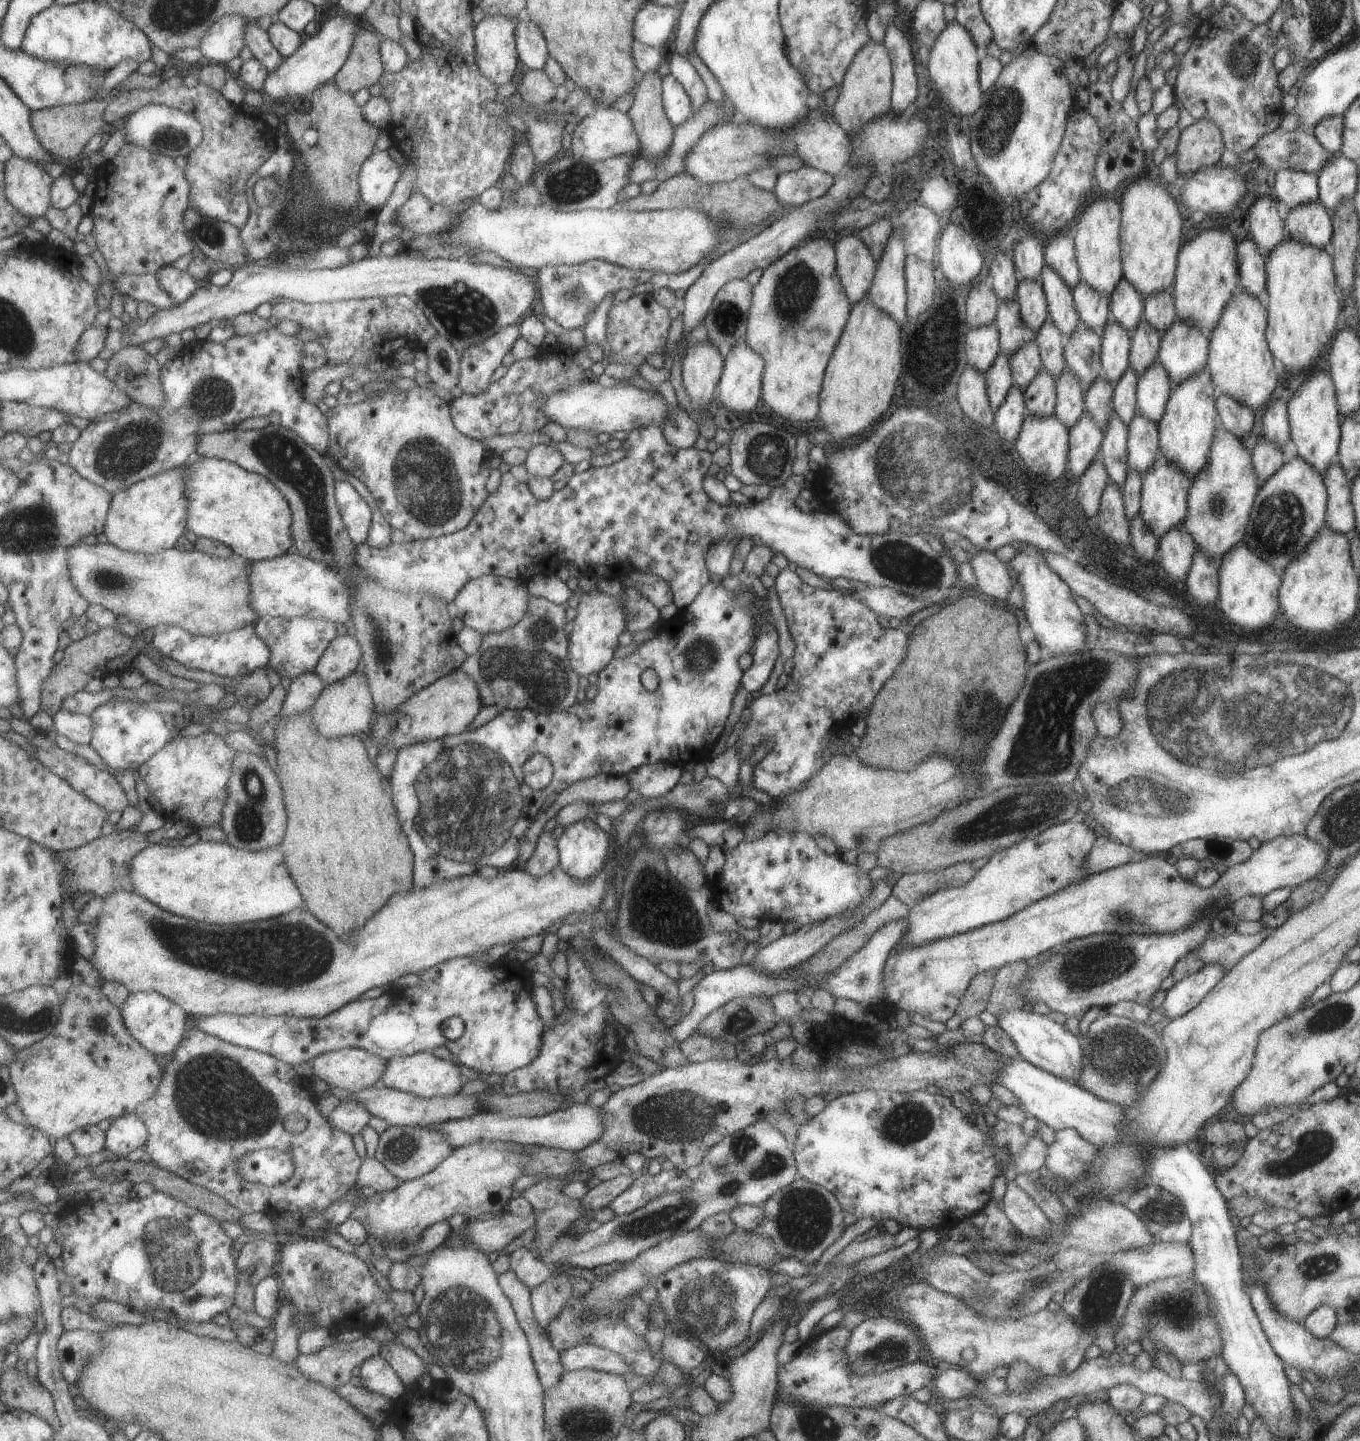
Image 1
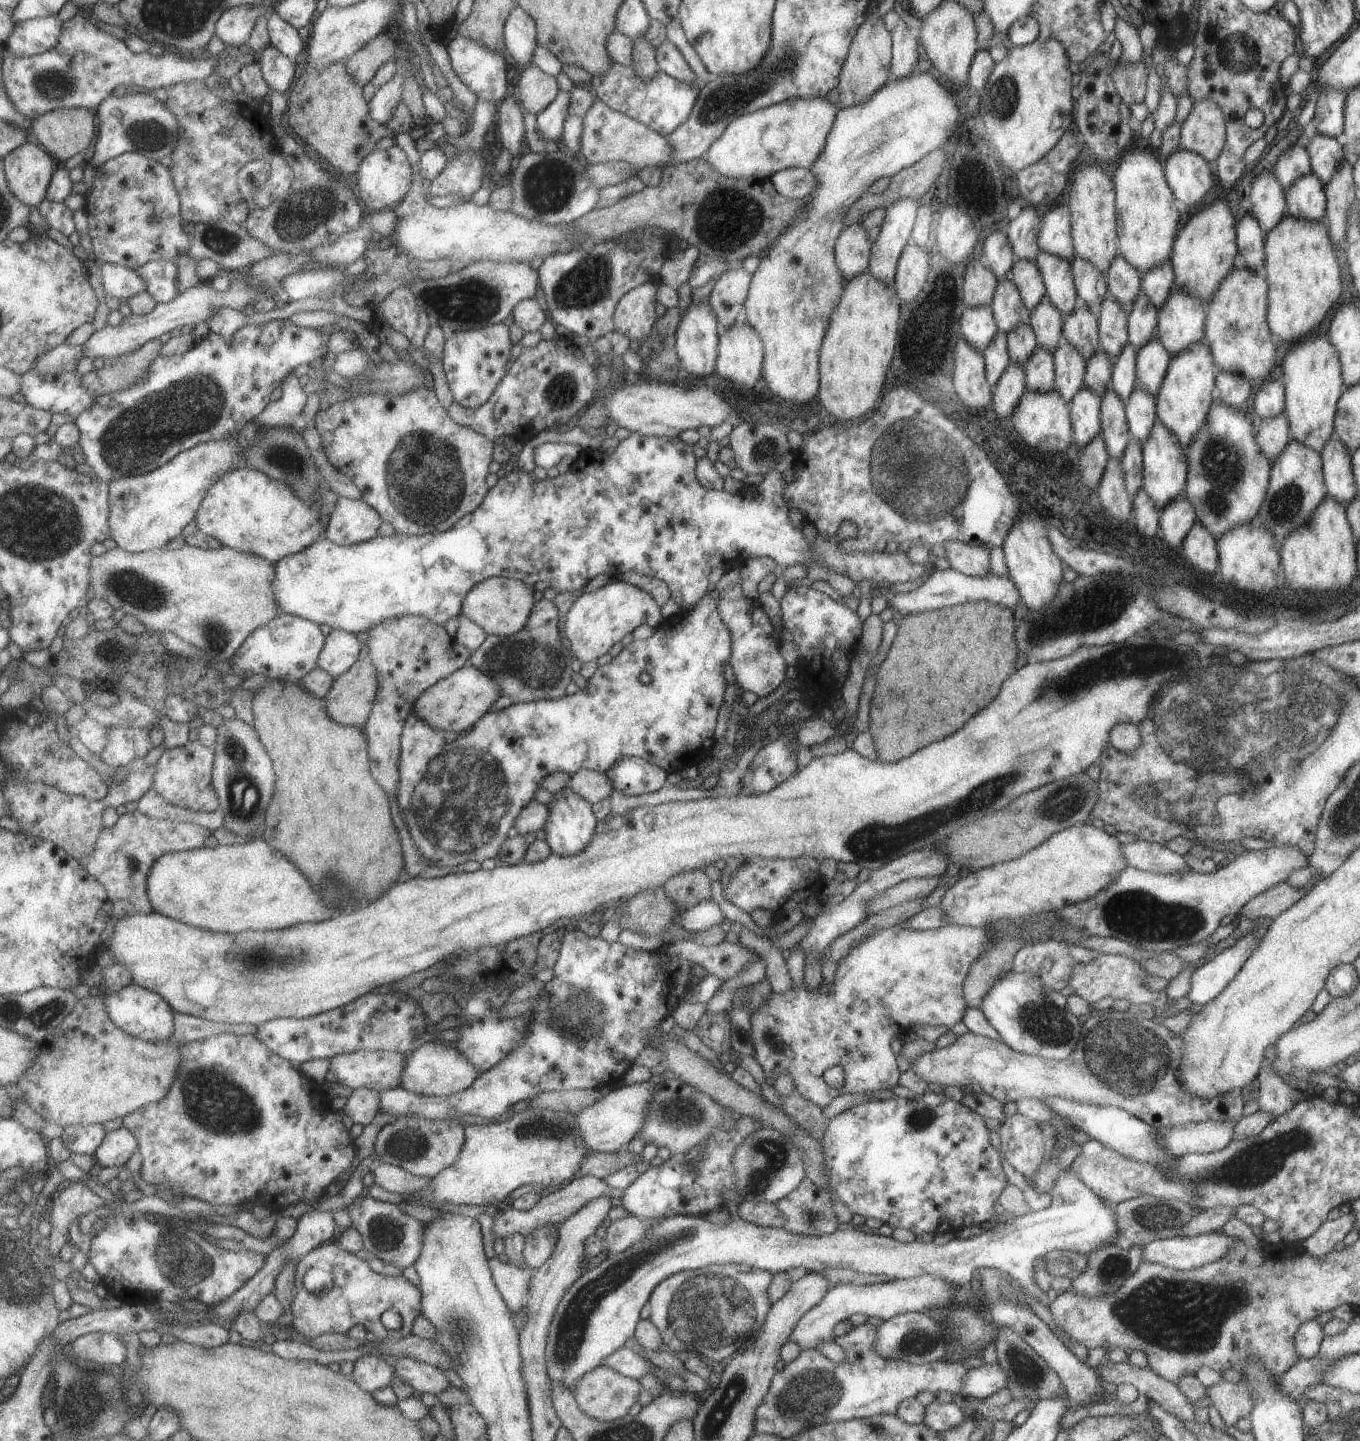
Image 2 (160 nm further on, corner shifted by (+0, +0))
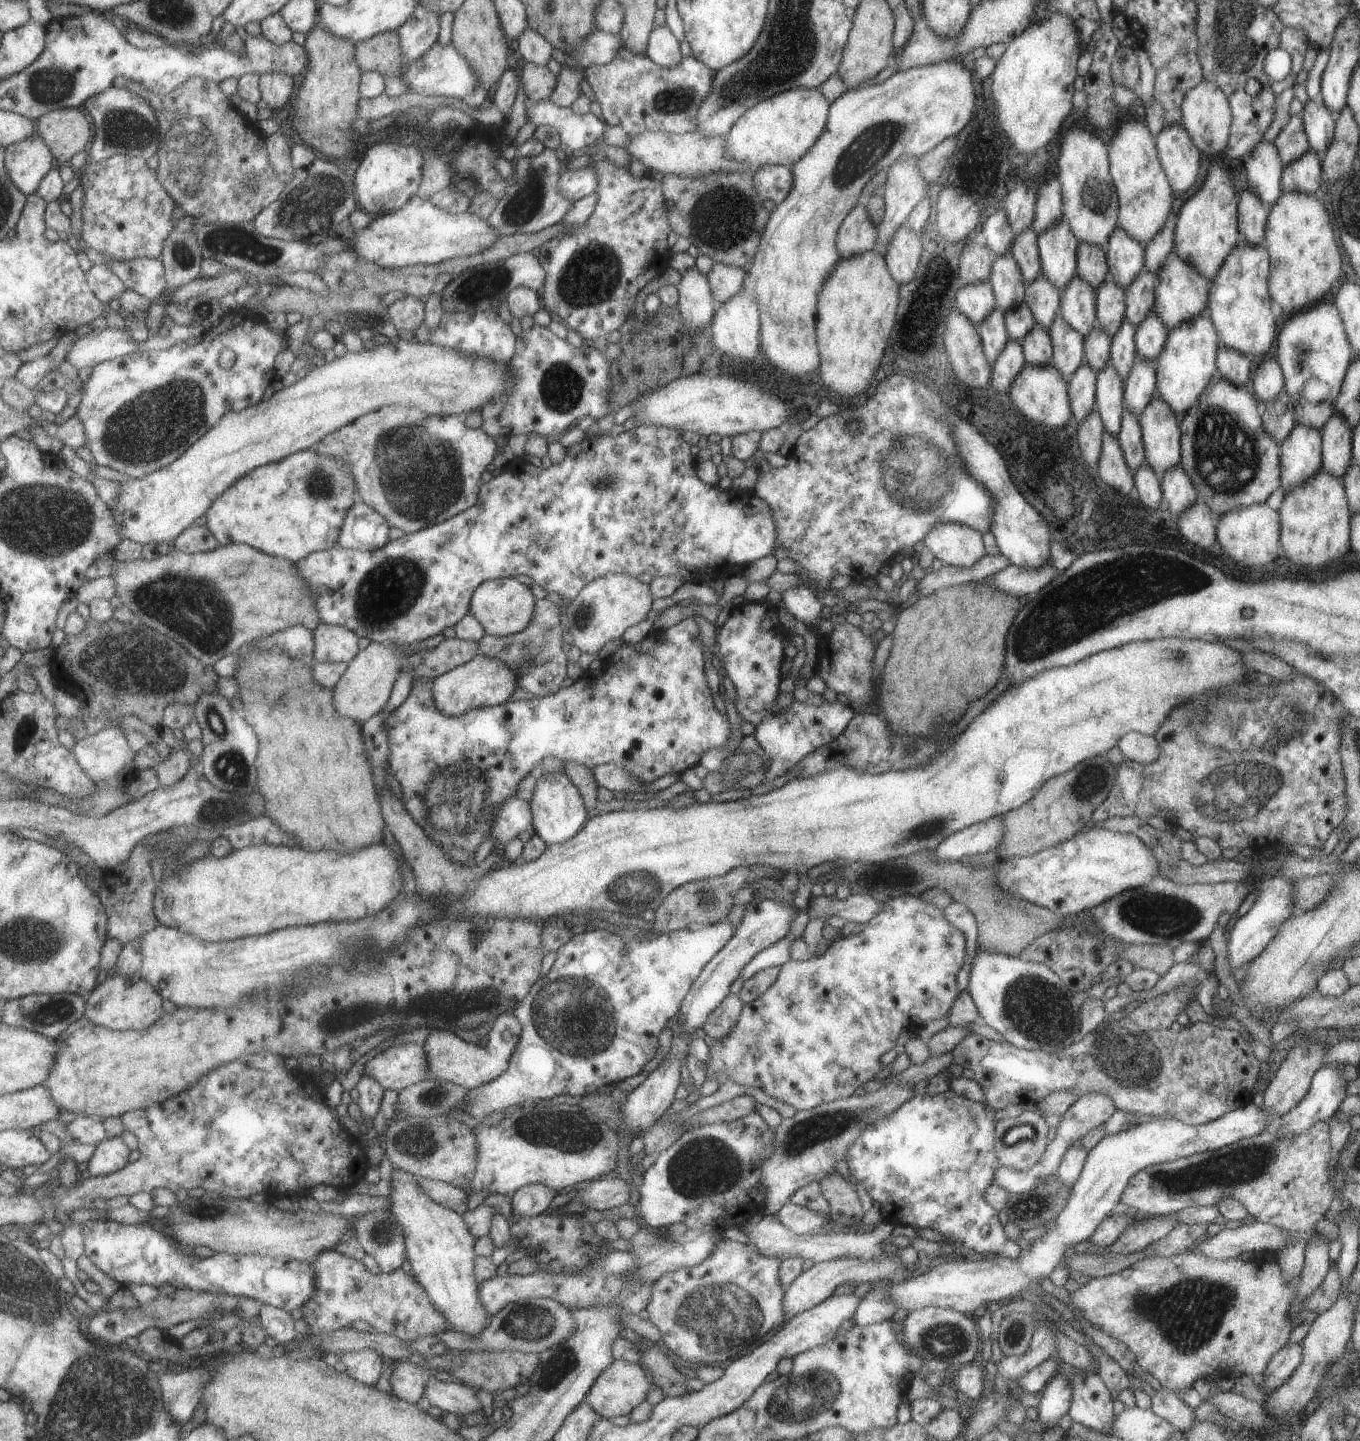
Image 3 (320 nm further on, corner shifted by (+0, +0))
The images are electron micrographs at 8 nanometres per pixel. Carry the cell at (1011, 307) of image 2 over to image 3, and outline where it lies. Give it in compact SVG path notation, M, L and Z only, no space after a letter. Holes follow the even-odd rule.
M1010 250L993 257L987 279L992 286L996 307L1003 314L1004 310L1024 300L1025 282Z

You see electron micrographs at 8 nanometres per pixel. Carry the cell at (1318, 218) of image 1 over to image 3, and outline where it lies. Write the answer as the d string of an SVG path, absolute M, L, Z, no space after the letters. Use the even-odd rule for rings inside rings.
M1310 148L1299 158L1283 165L1280 172L1283 191L1301 191L1313 194L1322 183L1320 160L1318 154Z

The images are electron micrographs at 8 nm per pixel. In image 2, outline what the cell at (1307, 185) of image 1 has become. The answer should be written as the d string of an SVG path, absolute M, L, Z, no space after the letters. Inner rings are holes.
M1299 143L1290 144L1272 168L1278 183L1285 190L1294 180L1311 171L1307 149Z

